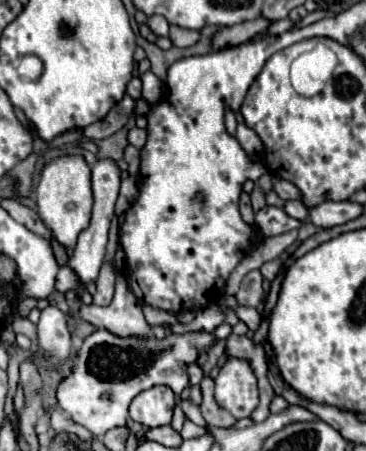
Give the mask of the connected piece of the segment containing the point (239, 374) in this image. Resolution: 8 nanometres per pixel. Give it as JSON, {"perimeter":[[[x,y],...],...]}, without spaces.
{"perimeter":[[[229,358],[215,376],[215,402],[235,418],[251,416],[259,404],[257,378],[247,360]]]}

